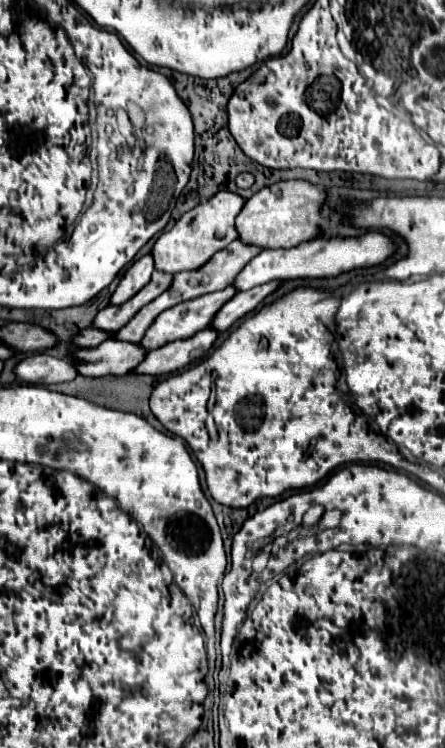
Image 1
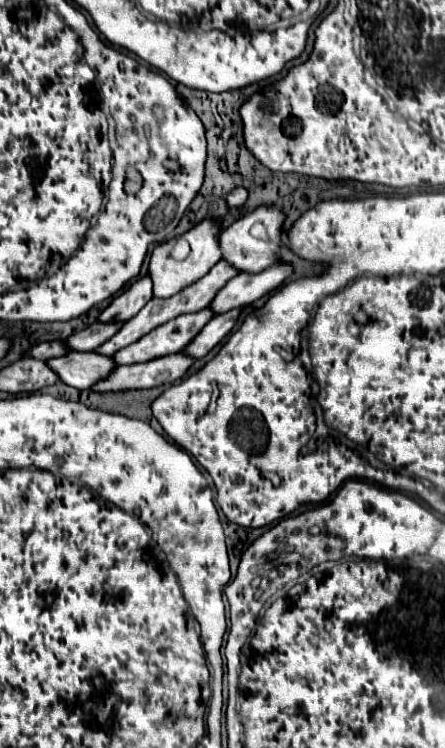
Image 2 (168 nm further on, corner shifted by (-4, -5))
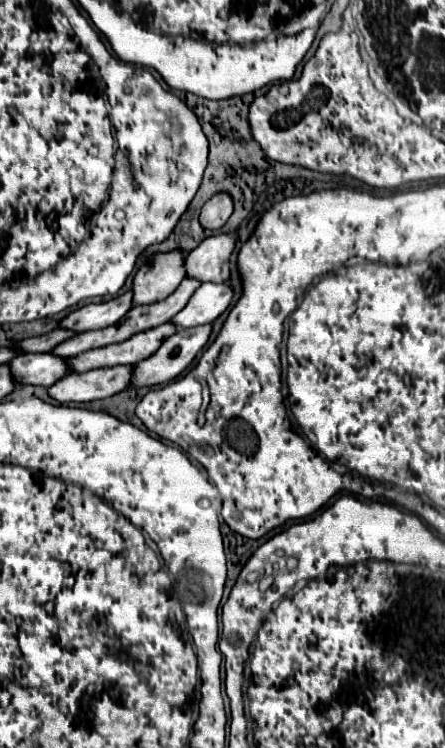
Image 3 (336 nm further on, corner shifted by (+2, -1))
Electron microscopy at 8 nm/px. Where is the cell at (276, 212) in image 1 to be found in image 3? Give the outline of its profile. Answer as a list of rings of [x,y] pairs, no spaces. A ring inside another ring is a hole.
[[[219,233],[207,237],[197,249],[187,253],[185,267],[187,277],[195,277],[201,281],[223,283],[231,277],[231,263],[235,259],[235,233]]]

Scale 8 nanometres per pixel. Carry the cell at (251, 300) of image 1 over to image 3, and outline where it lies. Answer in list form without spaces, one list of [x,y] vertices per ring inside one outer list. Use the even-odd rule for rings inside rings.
[[[211,325],[179,329],[173,337],[165,339],[159,351],[135,365],[133,387],[153,387],[173,381],[205,347],[211,335]]]

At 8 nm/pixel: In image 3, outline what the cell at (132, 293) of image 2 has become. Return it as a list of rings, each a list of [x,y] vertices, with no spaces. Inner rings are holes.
[[[127,291],[115,299],[109,299],[103,303],[91,303],[69,313],[61,321],[61,327],[73,329],[77,333],[103,329],[103,327],[119,323],[119,319],[123,319],[131,307],[133,307],[133,291]]]

